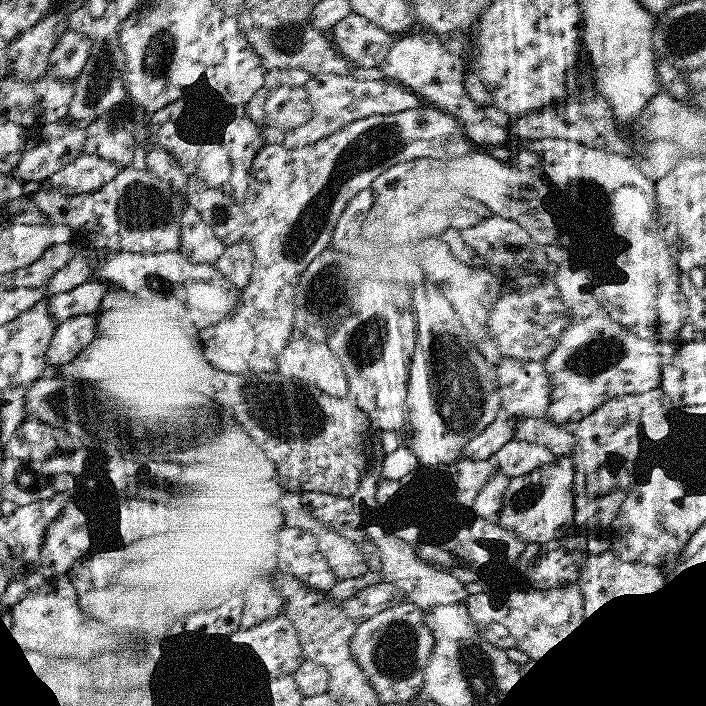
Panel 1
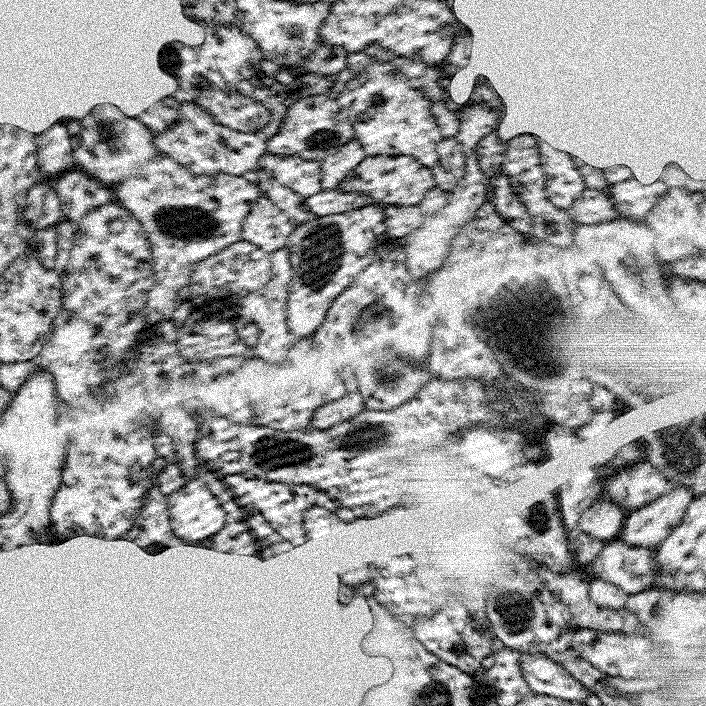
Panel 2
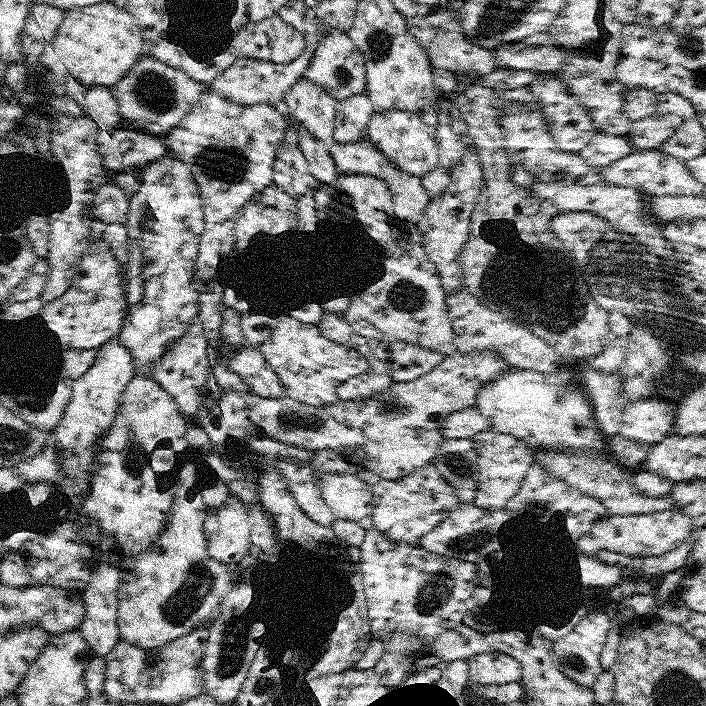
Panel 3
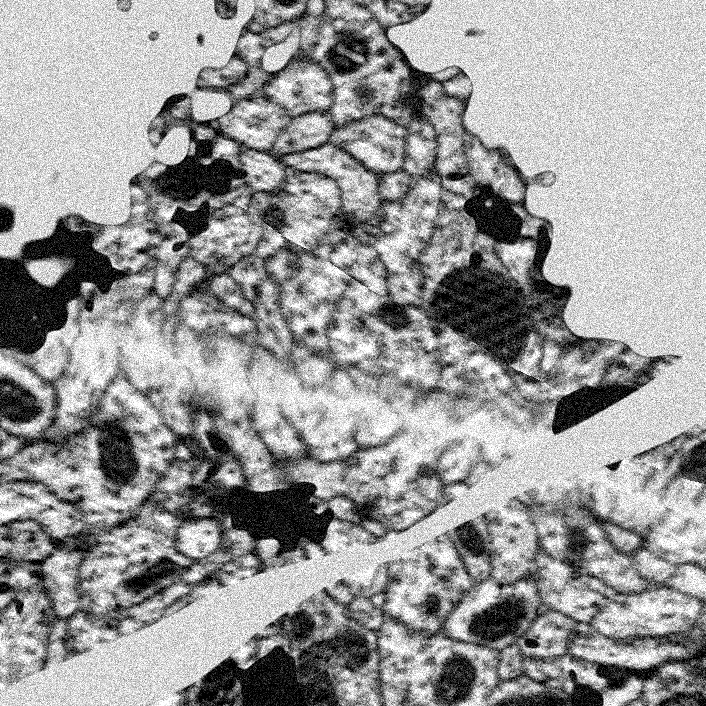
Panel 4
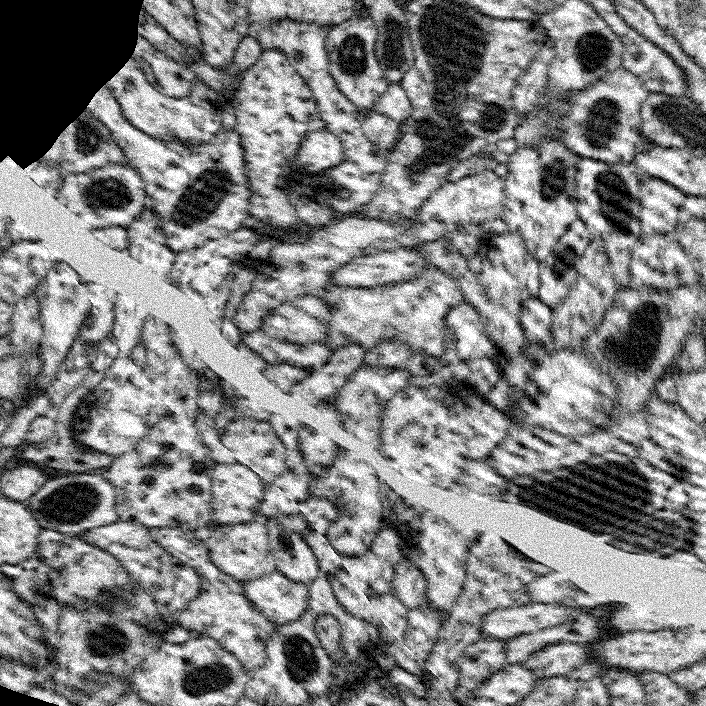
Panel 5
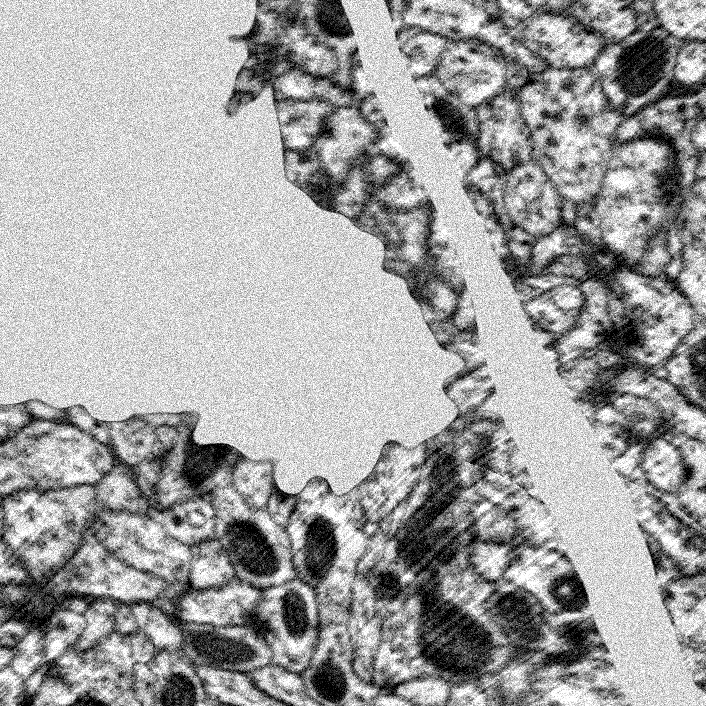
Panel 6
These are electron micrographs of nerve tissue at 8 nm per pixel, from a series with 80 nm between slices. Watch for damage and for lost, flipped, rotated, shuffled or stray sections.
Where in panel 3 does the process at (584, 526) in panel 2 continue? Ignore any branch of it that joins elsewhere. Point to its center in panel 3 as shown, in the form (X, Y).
(647, 423)

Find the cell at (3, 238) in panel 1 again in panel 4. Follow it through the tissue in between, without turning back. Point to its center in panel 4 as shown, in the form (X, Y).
(657, 612)

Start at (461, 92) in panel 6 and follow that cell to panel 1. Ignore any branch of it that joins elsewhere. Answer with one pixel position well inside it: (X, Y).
(517, 458)

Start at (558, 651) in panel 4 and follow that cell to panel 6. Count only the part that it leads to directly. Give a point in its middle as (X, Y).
(209, 565)

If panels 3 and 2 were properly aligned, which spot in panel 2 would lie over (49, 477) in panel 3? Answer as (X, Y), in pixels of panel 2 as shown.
(7, 477)

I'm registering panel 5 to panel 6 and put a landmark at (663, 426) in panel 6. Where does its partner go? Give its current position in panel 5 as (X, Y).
(288, 178)

